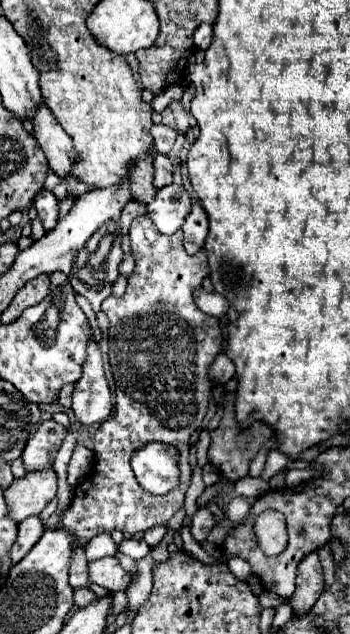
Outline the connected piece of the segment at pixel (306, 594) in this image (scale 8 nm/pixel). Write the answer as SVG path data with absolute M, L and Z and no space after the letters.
M313 552L313 554L305 556L299 564L297 590L289 598L289 604L293 608L293 616L295 614L307 614L307 610L311 610L313 602L319 598L323 588L325 588L323 586L323 570L321 570L317 552Z

